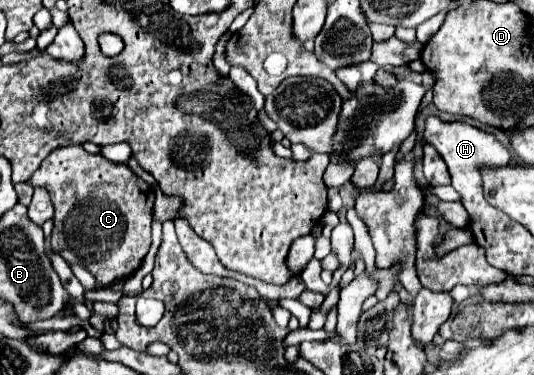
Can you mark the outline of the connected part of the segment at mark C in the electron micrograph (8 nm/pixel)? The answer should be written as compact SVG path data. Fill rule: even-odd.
M64 146L50 152L28 182L32 188L46 188L54 204L52 252L88 268L98 288L124 280L140 268L150 250L154 192L128 166L88 154L82 146Z

